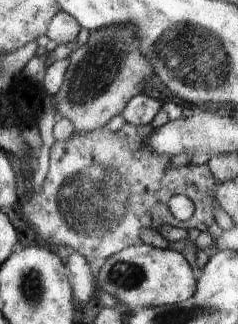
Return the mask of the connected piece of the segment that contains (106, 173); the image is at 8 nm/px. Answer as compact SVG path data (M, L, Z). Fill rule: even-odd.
M123 124L121 130L112 132L107 125L91 132L75 131L69 140L56 141L51 148L49 158L49 172L43 186L33 191L33 196L23 204L23 214L31 222L35 234L53 246L73 248L88 262L97 259L108 259L126 247L139 244L140 234L146 229L157 231L159 226L167 224L189 231L196 228L207 230L207 226L214 222L213 210L218 206L214 195L217 183L207 165L196 166L185 162L183 166L173 166L170 156L163 156L157 152L147 150L143 136L139 136L139 128L131 124ZM183 194L193 202L193 216L185 221L179 221L169 209L169 202L173 196Z

